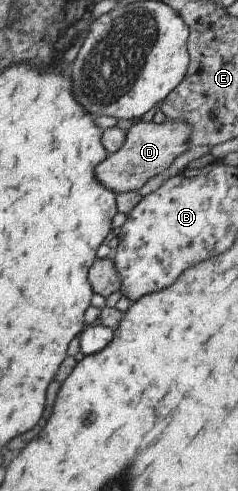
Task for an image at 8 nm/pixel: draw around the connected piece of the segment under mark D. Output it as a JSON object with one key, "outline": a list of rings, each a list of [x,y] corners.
{"outline":[[[149,117],[138,119],[125,133],[124,141],[114,153],[107,156],[94,166],[96,179],[114,193],[137,191],[150,177],[162,173],[170,167],[170,163],[189,150],[187,141],[191,127],[181,119],[164,118],[160,123],[154,123]]]}

